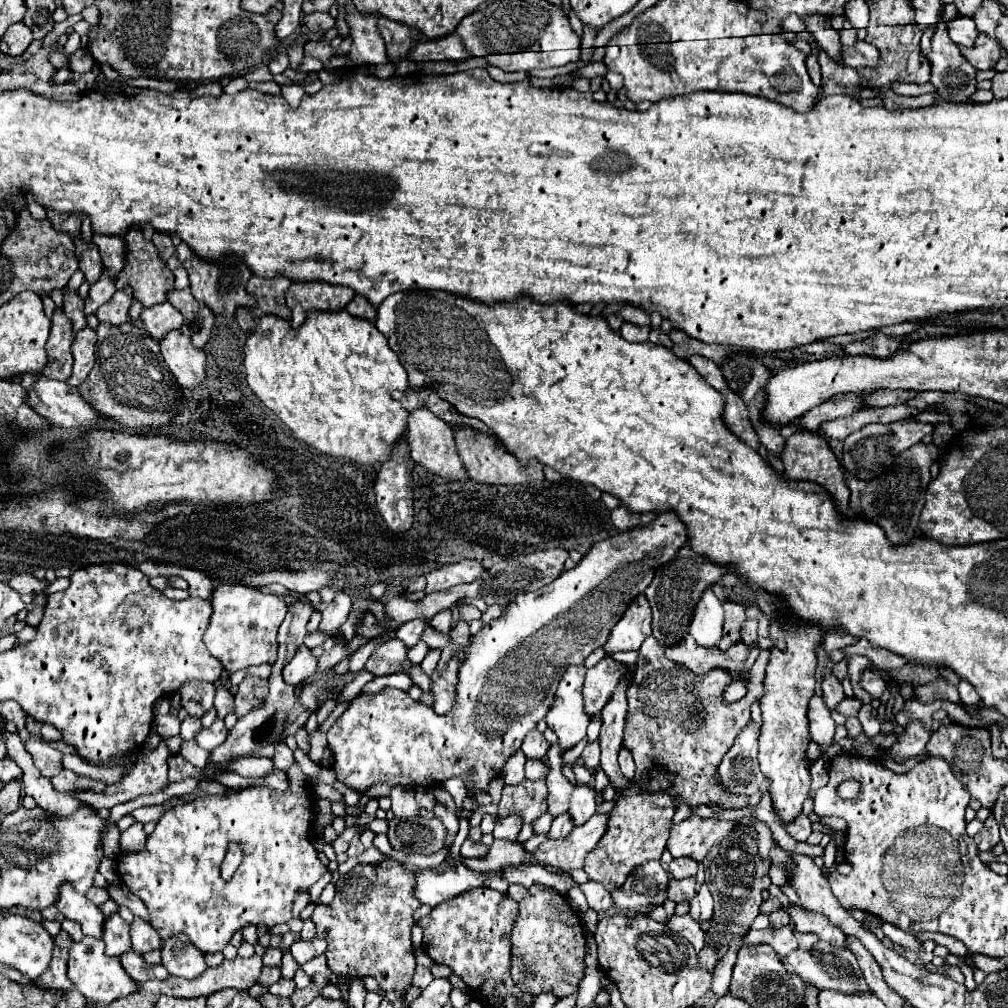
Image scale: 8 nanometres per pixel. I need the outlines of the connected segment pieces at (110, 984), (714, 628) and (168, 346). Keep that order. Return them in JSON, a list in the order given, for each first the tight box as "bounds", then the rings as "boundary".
[{"bounds":[68,937,138,1005],"boundary":[[[84,937],[82,941],[74,943],[68,957],[68,977],[74,981],[76,989],[86,995],[86,999],[94,1005],[110,1005],[120,997],[126,997],[138,989],[138,983],[132,981],[132,977],[124,971],[118,957],[110,957],[104,953],[102,939]]]},{"bounds":[690,589,724,647],"boundary":[[[706,589],[706,593],[702,595],[702,599],[694,609],[690,635],[702,647],[718,647],[718,641],[722,639],[722,625],[724,625],[722,603],[712,589]]]},{"bounds":[160,331,206,389],"boundary":[[[180,331],[168,333],[160,343],[162,355],[176,381],[186,389],[194,389],[196,383],[206,379],[206,355],[192,347],[190,339]]]}]

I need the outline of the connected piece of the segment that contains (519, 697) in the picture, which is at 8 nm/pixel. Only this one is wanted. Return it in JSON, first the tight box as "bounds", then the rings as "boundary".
{"bounds":[328,513,686,791],"boundary":[[[662,513],[652,525],[618,533],[596,543],[576,567],[562,571],[562,575],[548,585],[548,591],[520,593],[496,621],[488,623],[478,635],[472,635],[466,661],[458,672],[458,703],[446,715],[438,715],[430,705],[410,699],[402,689],[386,687],[378,693],[360,693],[328,731],[338,781],[358,791],[366,791],[376,783],[420,787],[442,783],[454,775],[466,779],[466,771],[472,767],[476,771],[476,787],[488,791],[490,779],[502,771],[508,757],[520,749],[526,733],[548,713],[566,667],[570,663],[582,665],[594,649],[606,643],[610,629],[618,623],[618,617],[622,617],[630,601],[644,593],[656,569],[670,561],[684,543],[686,527],[682,521],[674,513]]]}

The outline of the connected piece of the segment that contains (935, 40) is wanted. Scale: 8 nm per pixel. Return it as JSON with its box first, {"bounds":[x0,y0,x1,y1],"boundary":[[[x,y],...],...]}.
{"bounds":[926,23,976,103],"boundary":[[[938,23],[938,29],[932,37],[932,51],[926,55],[932,65],[932,85],[936,87],[936,103],[942,101],[970,101],[968,97],[976,91],[976,69],[966,61],[960,53],[958,45],[954,45],[946,33],[946,23]]]}

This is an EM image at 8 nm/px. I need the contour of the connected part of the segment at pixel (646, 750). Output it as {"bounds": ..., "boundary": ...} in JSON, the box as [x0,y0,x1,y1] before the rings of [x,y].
{"bounds":[622,637,770,809],"boundary":[[[648,637],[642,647],[640,647],[640,657],[638,657],[638,667],[634,673],[634,681],[630,689],[627,689],[626,696],[628,710],[623,734],[622,746],[626,747],[635,763],[635,781],[648,781],[648,779],[658,779],[662,783],[662,789],[670,793],[670,797],[682,797],[690,807],[698,807],[702,803],[716,803],[724,809],[734,807],[746,807],[748,797],[744,795],[730,795],[726,793],[720,783],[718,783],[718,761],[724,757],[724,753],[730,749],[738,733],[744,729],[744,725],[750,723],[750,707],[752,703],[760,701],[764,691],[764,673],[766,665],[770,659],[770,649],[764,649],[760,657],[756,659],[752,671],[750,671],[750,681],[748,681],[748,695],[732,705],[722,703],[722,691],[726,685],[730,685],[730,677],[726,671],[716,669],[704,677],[690,673],[686,667],[670,661],[664,655],[664,649],[658,645],[654,637]]]}

